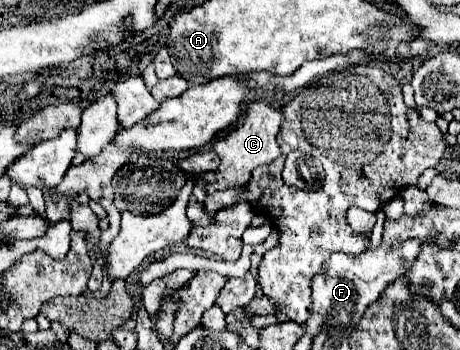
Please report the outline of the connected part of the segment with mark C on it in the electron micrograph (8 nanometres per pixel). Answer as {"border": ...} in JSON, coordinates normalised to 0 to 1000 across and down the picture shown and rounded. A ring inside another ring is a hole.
{"border":[[[548,291],[539,303],[535,343],[526,349],[526,360],[517,360],[509,377],[487,389],[483,400],[465,406],[461,423],[478,446],[478,474],[470,486],[470,520],[448,526],[448,549],[465,554],[474,543],[535,531],[552,480],[591,469],[609,446],[609,417],[600,406],[600,383],[609,377],[613,343],[617,343],[617,331],[604,303],[591,303],[578,291]]]}

